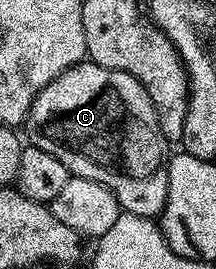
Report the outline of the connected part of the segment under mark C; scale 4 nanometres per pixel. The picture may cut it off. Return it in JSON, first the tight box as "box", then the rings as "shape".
{"box":[23,62,171,218],"shape":[[[92,62],[77,64],[39,90],[31,102],[23,128],[29,131],[28,143],[59,158],[59,162],[67,166],[70,176],[94,180],[111,189],[122,212],[157,218],[165,209],[167,157],[171,144],[159,126],[157,111],[147,90],[143,90],[143,86],[131,74]]]}

